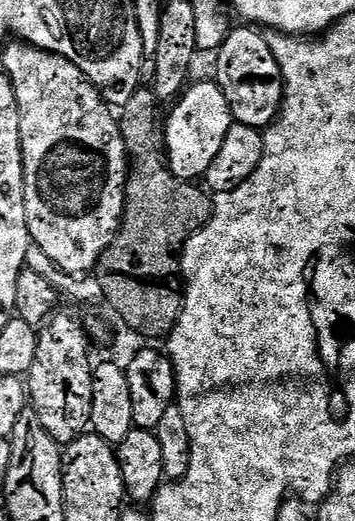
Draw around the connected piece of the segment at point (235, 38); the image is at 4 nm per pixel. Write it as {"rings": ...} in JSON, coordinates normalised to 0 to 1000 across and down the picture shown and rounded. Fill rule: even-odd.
{"rings":[[[685,52],[651,56],[611,98],[617,142],[608,154],[639,180],[656,228],[673,238],[744,250],[766,242],[797,205],[797,167],[772,165],[772,154],[786,155],[797,138],[763,86],[715,61],[718,56]]]}

